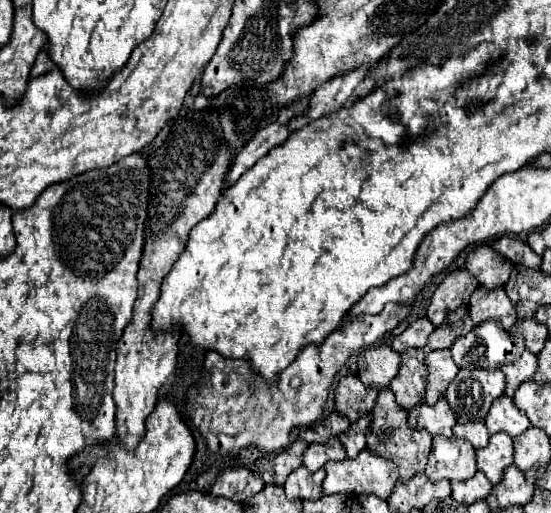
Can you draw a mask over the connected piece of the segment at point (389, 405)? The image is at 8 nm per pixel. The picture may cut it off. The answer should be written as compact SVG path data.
M389 388L379 390L379 398L371 410L371 426L367 436L367 448L379 456L387 456L399 468L401 482L407 482L413 474L423 472L427 466L427 456L431 450L431 436L425 430L413 430L407 424L407 412L395 402L395 396Z

